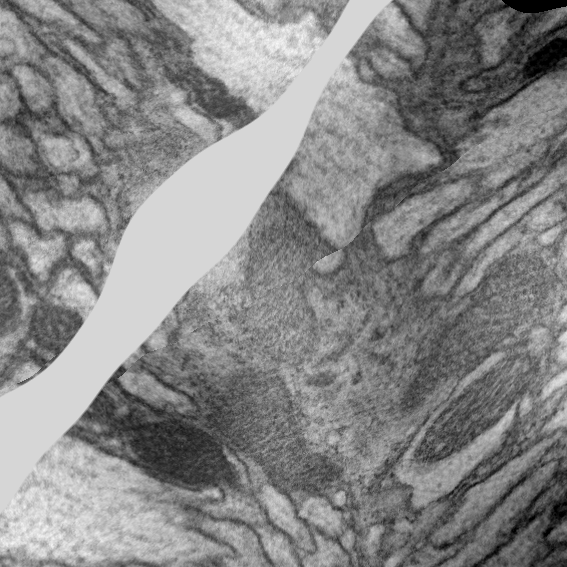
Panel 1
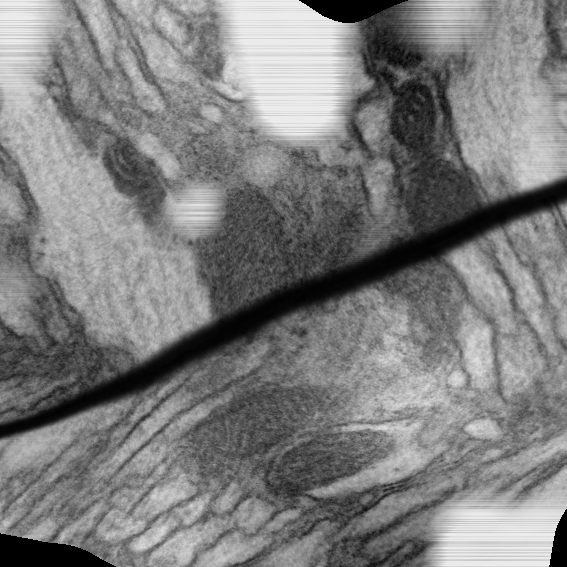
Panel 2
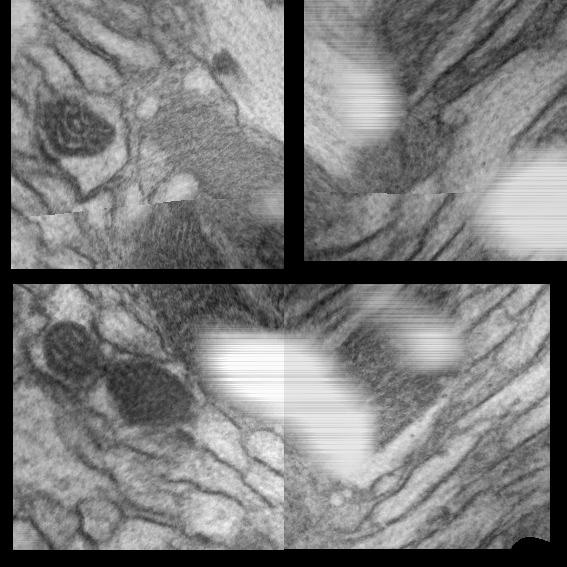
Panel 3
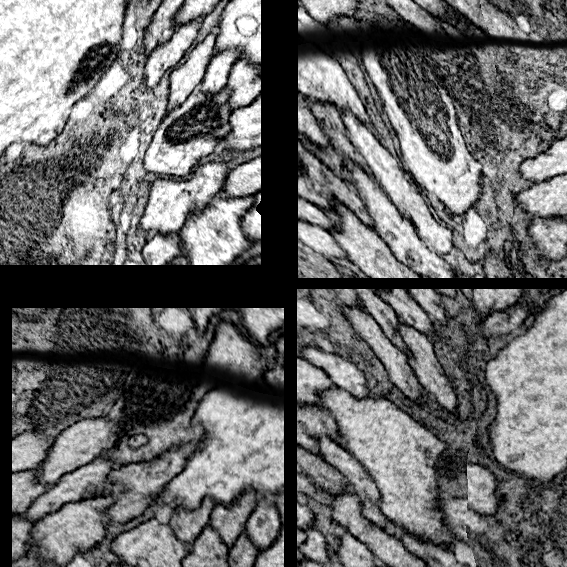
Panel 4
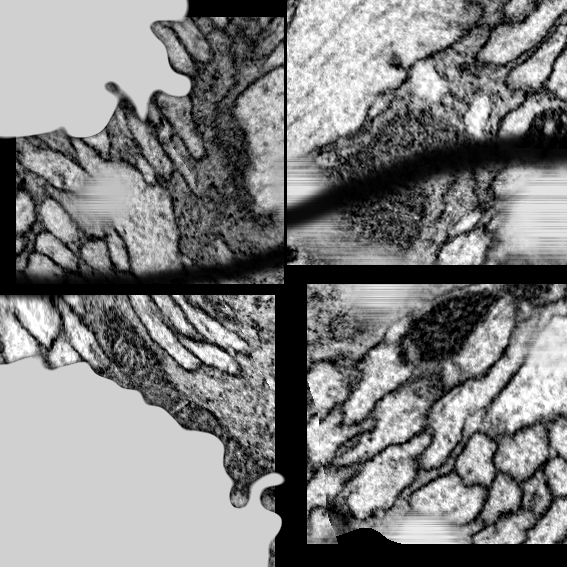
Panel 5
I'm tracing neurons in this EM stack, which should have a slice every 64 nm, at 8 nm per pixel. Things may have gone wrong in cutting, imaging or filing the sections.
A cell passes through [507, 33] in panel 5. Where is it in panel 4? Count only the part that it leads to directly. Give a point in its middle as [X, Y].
[156, 65]

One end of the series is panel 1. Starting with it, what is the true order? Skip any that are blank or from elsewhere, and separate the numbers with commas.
1, 2, 4, 3, 5

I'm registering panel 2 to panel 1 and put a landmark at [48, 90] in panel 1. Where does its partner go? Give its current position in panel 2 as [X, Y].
[177, 52]

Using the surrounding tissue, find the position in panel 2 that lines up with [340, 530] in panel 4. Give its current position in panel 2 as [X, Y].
[131, 460]

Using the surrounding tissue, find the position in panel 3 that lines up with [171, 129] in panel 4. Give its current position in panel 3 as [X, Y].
[107, 137]

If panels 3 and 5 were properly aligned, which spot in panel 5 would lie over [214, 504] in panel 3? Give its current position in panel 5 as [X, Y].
[364, 476]

